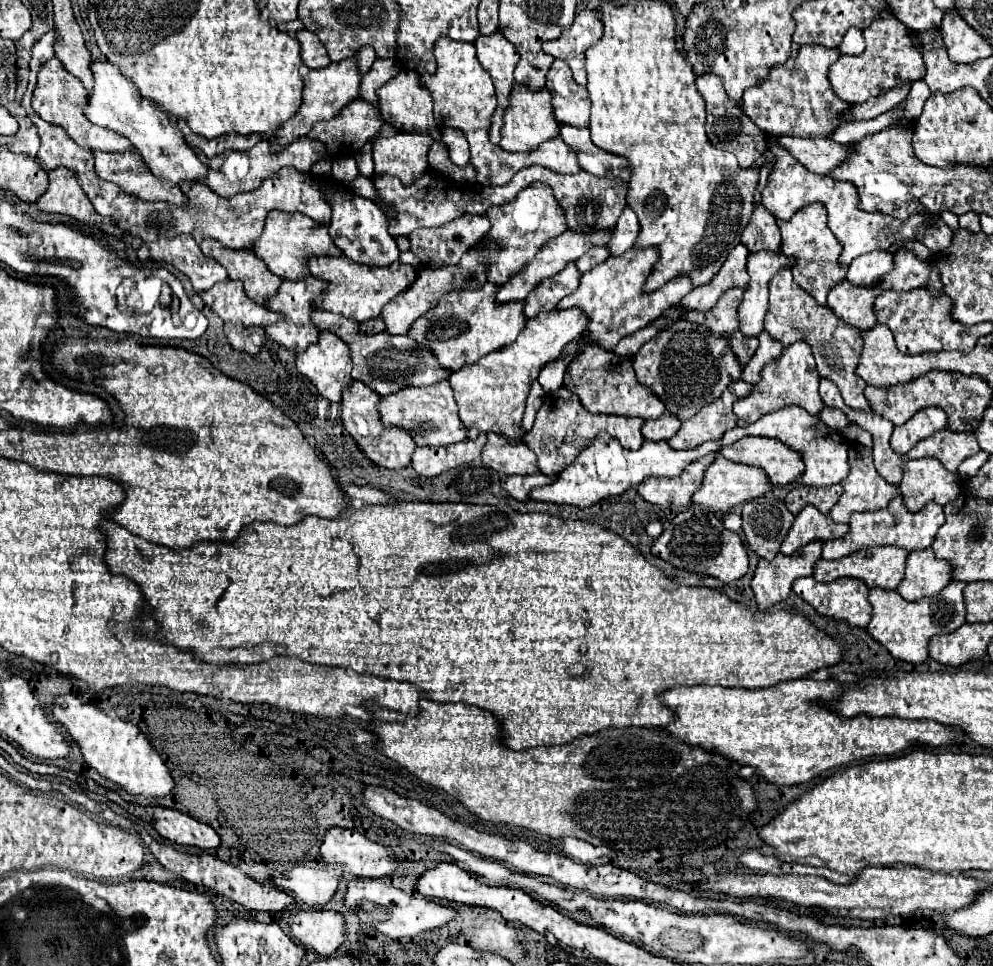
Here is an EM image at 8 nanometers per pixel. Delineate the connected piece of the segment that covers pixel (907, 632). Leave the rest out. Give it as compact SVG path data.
M950 583L934 597L926 597L920 601L906 601L898 595L898 591L882 591L870 589L870 605L872 619L868 623L868 633L882 643L896 659L908 663L924 663L928 659L928 641L940 633L952 633L954 629L966 623L966 607L964 607L964 591L966 583Z

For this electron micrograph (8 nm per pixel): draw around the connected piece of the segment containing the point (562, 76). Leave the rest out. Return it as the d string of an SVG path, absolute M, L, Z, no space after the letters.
M554 61L548 71L546 87L552 91L554 115L560 123L574 127L588 127L590 121L590 97L586 87L578 85L566 61Z

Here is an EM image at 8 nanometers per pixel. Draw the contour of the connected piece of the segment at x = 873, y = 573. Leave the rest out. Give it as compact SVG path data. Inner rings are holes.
M870 547L870 549L862 549L854 555L846 555L846 559L836 559L836 561L820 559L814 567L814 579L816 581L834 581L838 577L858 577L868 587L896 589L904 575L906 555L908 555L908 551L902 551L902 547Z

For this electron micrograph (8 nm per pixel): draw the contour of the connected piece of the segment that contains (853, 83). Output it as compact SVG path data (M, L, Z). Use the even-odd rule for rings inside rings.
M882 11L882 15L878 15L878 19L874 19L874 23L864 29L864 39L866 39L866 51L862 55L858 55L858 57L840 55L840 59L828 71L832 89L840 99L844 99L848 103L864 103L866 99L878 97L894 85L900 85L904 81L916 81L916 79L924 77L926 67L922 61L922 49L920 49L920 41L916 39L916 31L906 27L902 21L898 21L890 11Z

